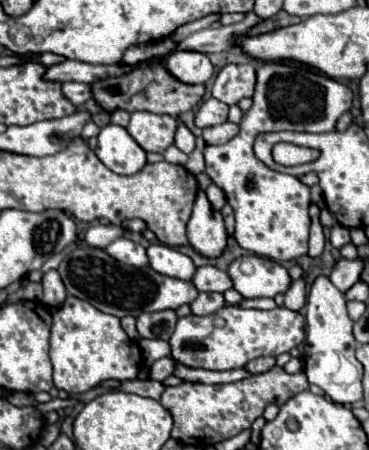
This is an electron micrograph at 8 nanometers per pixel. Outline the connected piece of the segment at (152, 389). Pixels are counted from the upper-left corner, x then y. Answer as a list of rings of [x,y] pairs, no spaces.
[[[129,380],[129,382],[121,382],[121,386],[117,390],[133,392],[133,394],[139,394],[139,396],[145,396],[145,398],[159,400],[165,386],[159,384],[159,382],[149,382],[149,380]]]

